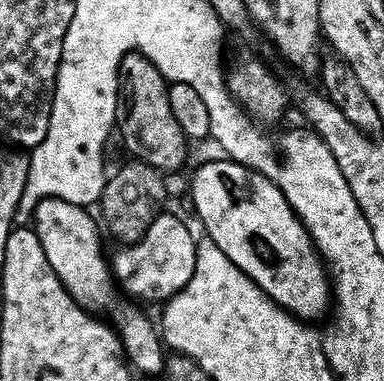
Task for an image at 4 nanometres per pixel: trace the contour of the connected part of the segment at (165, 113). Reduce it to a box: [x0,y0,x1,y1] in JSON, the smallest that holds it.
[116,51,188,171]

